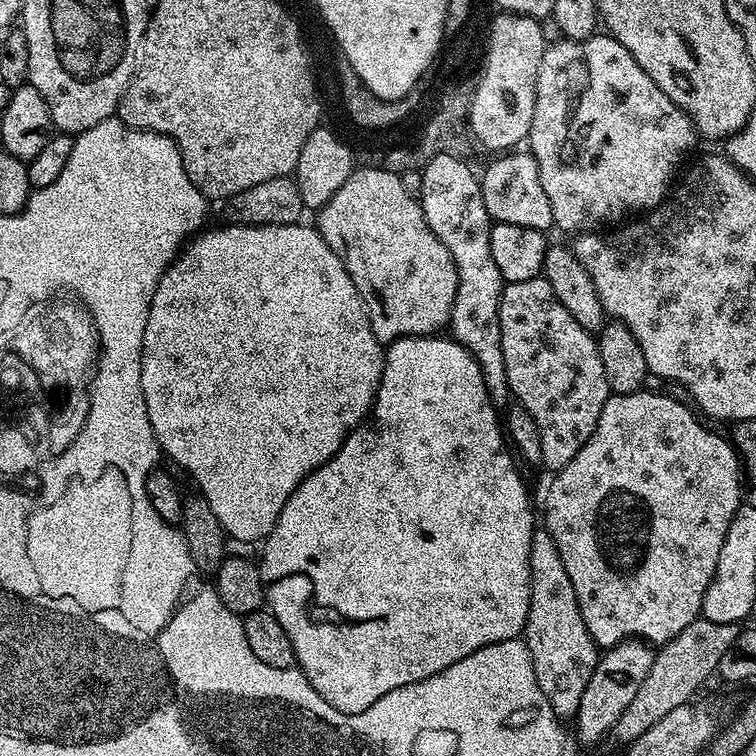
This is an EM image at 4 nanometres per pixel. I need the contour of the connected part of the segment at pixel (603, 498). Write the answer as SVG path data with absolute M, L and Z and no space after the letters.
M641 390L625 396L609 395L608 401L602 406L598 426L594 426L594 434L590 434L586 446L582 446L582 450L578 450L578 454L574 454L574 458L570 458L570 462L566 462L566 466L562 466L562 470L551 477L552 481L544 492L543 527L547 528L554 538L558 554L562 554L570 586L574 586L574 594L578 598L578 610L582 610L582 622L586 622L586 630L600 650L610 649L615 644L621 644L623 640L633 638L659 646L682 634L682 630L686 630L690 622L701 619L700 607L714 578L726 530L742 503L740 461L731 443L725 437L723 440L718 433L711 432L703 424L705 421L691 407L688 409L686 405L679 404L672 396L648 391Z

